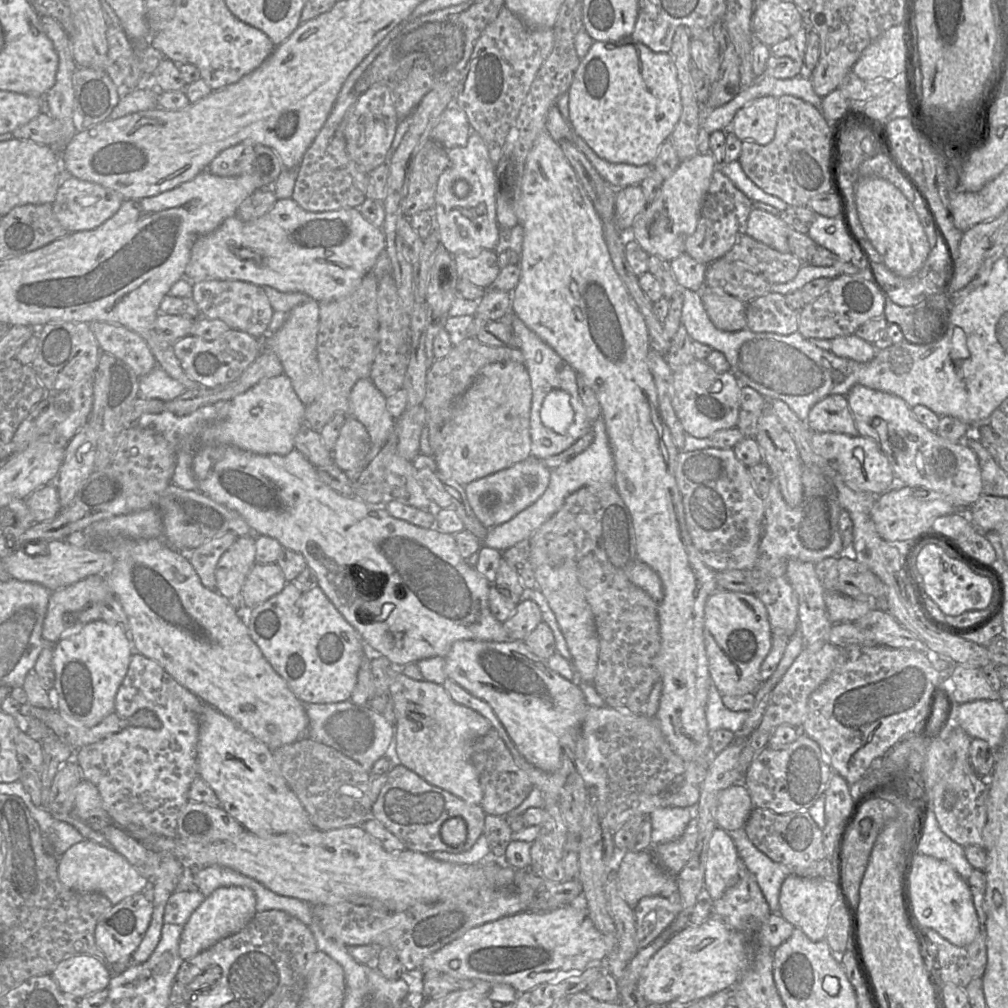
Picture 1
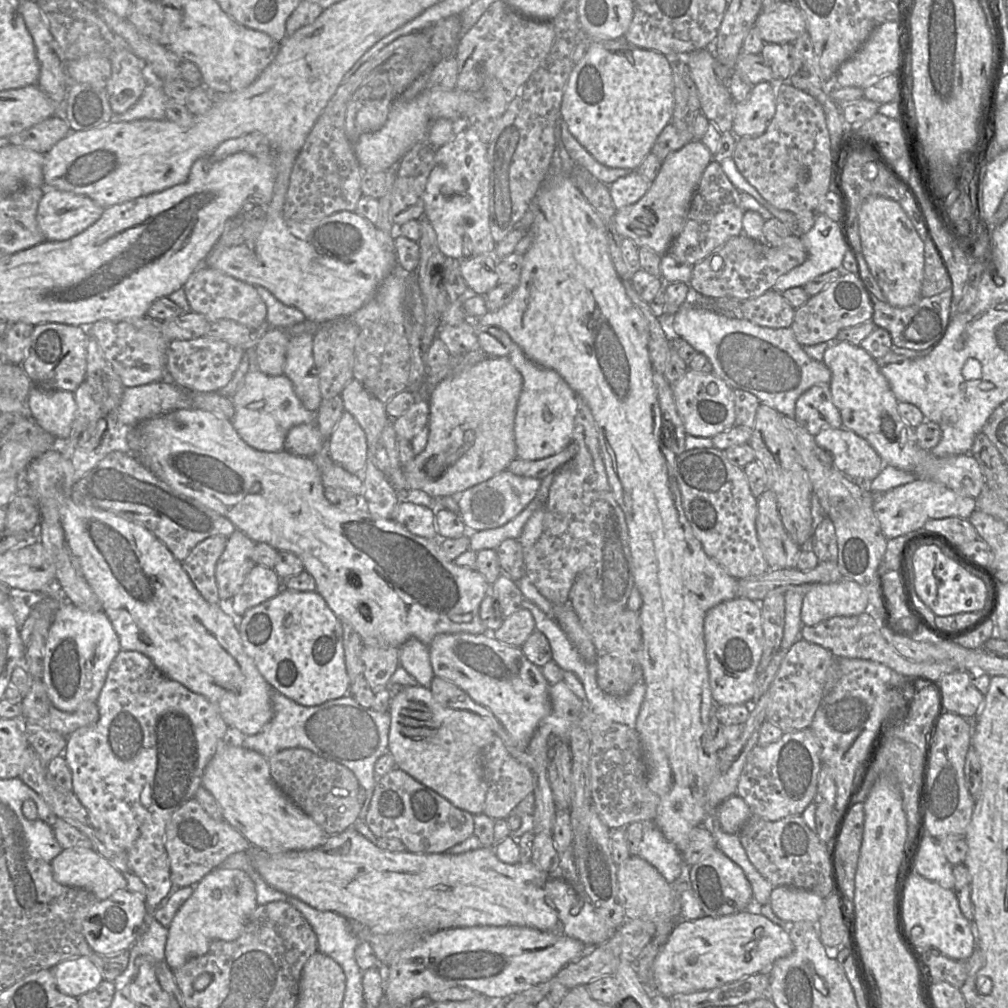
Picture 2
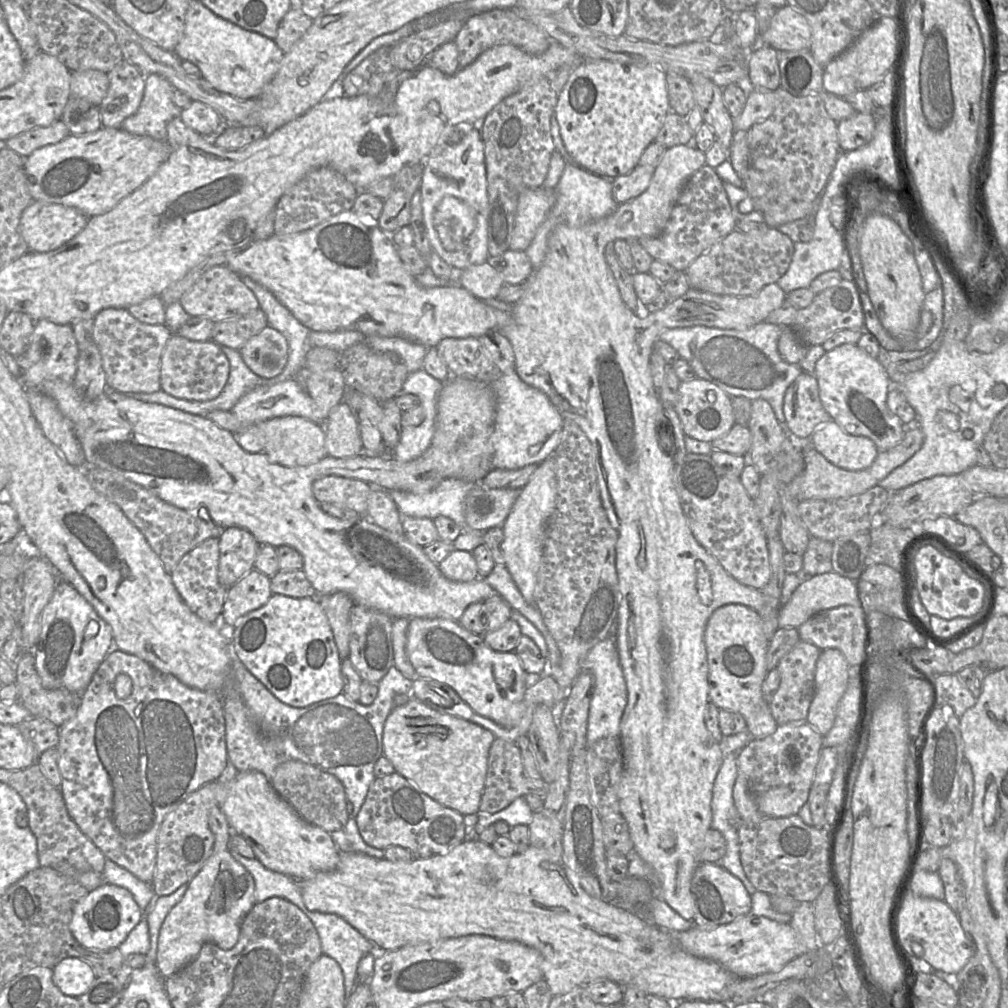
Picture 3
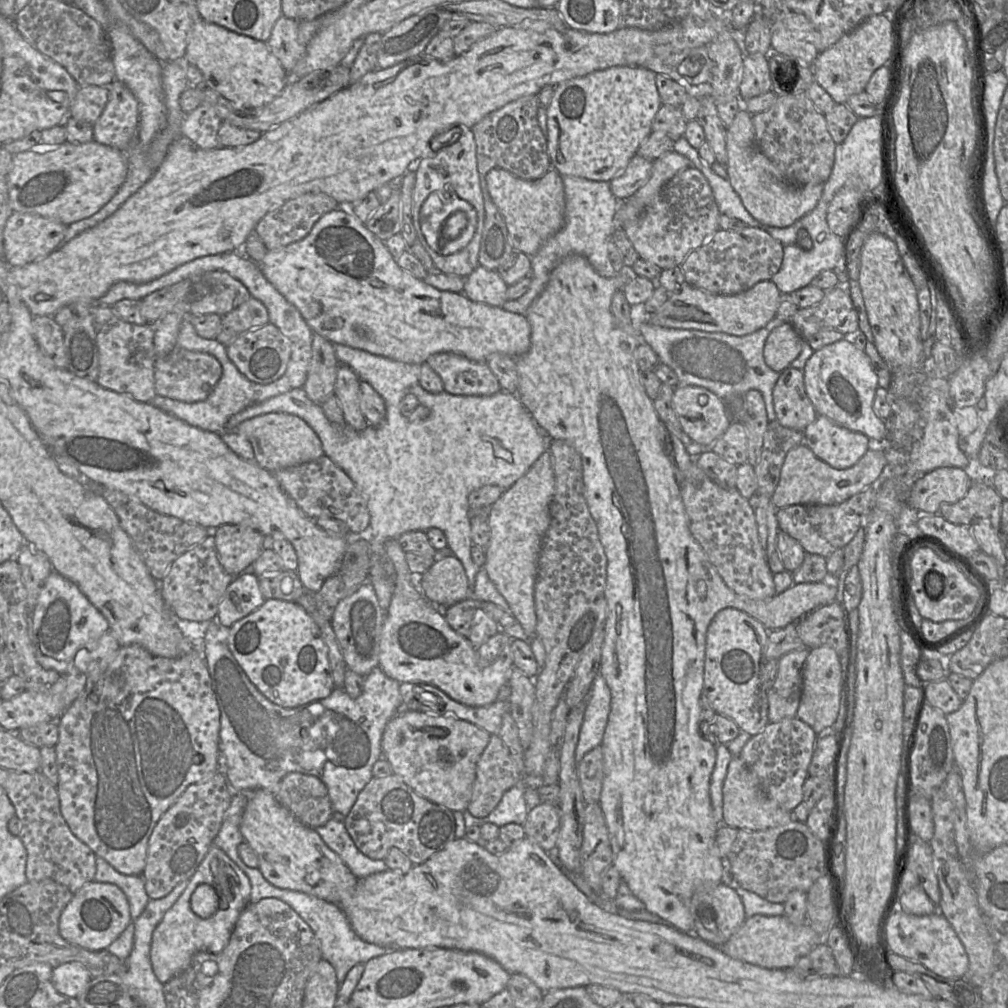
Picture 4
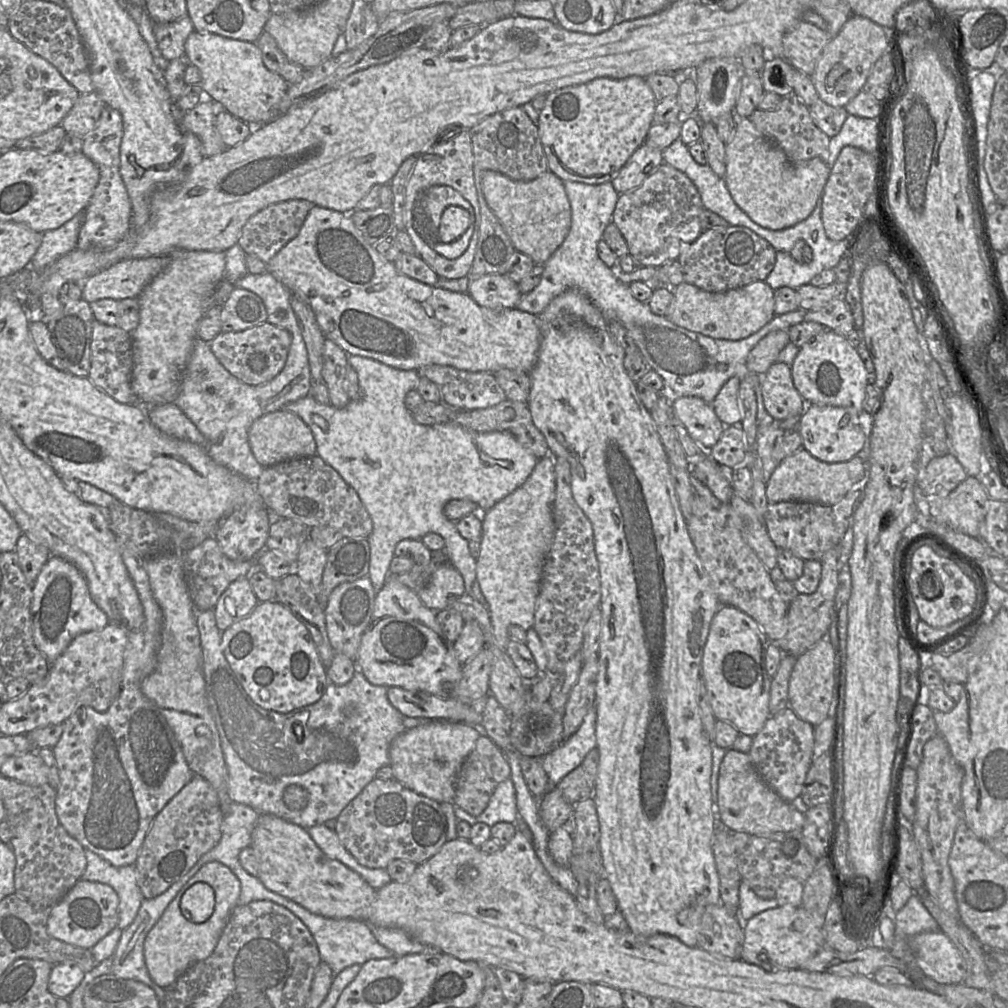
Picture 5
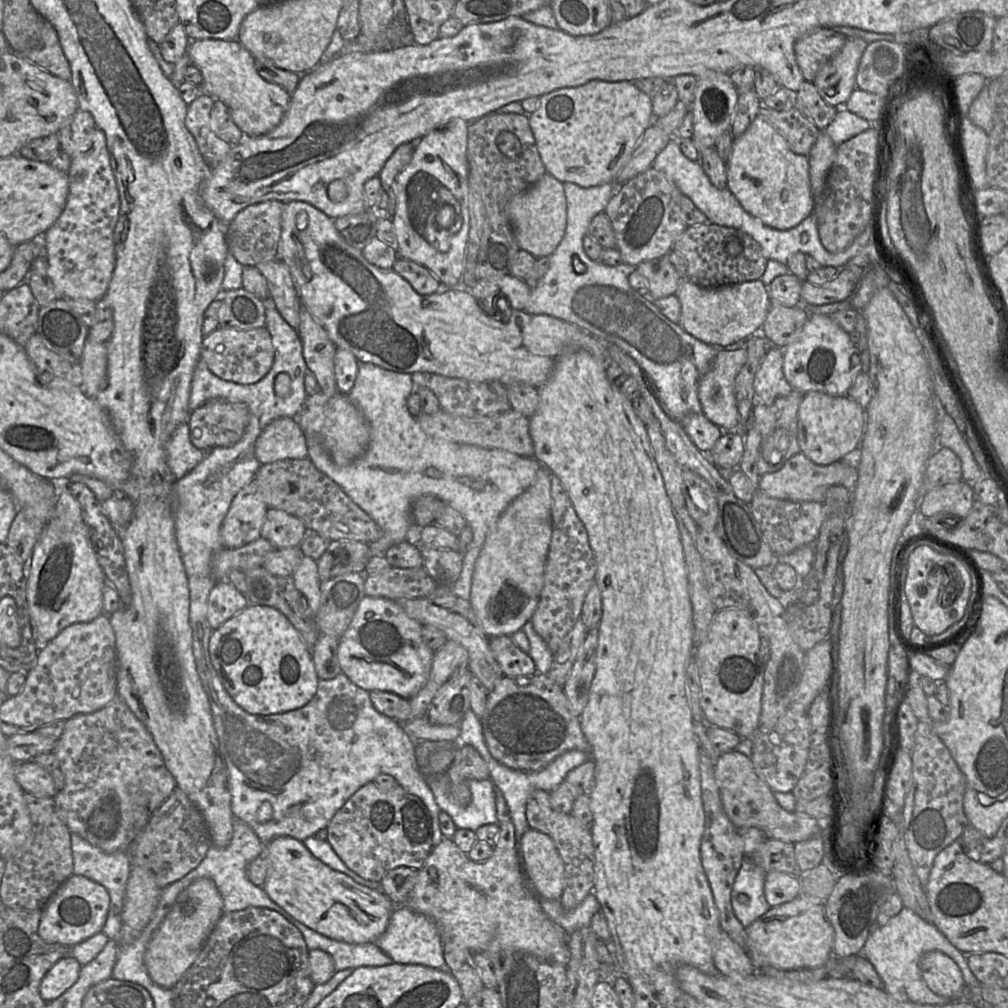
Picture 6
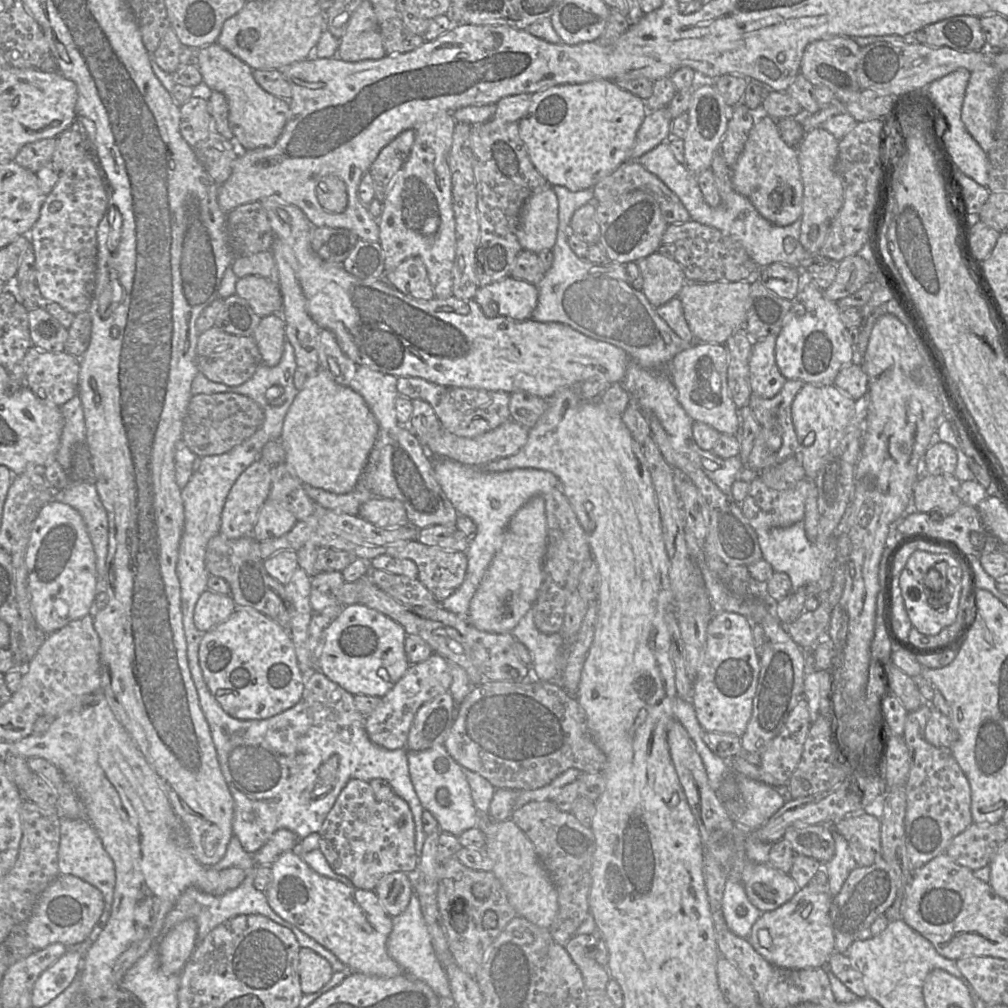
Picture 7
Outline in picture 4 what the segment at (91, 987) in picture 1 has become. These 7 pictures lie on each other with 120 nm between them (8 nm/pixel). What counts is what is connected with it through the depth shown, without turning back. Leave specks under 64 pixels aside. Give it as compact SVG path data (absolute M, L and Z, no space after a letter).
M68 962L52 970L52 984L62 995L78 998L92 979L87 969L78 962Z

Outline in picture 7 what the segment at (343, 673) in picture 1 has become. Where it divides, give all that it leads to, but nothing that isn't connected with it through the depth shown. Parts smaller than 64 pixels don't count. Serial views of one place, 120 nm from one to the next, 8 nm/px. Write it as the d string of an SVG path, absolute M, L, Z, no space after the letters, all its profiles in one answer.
M249 607L237 608L229 618L203 634L199 646L199 664L212 695L227 714L237 719L272 717L295 706L303 693L304 682L288 631Z

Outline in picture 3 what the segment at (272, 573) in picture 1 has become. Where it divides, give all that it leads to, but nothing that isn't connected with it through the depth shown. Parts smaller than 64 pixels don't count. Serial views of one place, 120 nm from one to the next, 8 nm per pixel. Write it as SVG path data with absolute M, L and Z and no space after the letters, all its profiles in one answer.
M252 569L227 588L221 612L225 623L234 626L242 616L267 603L271 596L270 577Z

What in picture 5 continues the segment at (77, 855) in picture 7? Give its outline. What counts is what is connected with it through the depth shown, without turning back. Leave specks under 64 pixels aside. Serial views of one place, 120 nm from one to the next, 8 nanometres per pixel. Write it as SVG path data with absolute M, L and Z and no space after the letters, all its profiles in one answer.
M87 849L85 856L87 864L82 879L108 885L116 892L119 899L117 927L126 929L135 919L144 901L135 865L117 867Z

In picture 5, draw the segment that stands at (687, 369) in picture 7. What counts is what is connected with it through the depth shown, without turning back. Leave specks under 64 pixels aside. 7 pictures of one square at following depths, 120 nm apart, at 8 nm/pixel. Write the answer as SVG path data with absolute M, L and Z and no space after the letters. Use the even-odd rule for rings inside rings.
M776 330L765 335L747 356L746 365L750 372L763 375L778 361L779 353L790 343L787 330ZM738 377L730 378L711 403L724 425L741 424L744 418L744 406L739 396L740 380Z

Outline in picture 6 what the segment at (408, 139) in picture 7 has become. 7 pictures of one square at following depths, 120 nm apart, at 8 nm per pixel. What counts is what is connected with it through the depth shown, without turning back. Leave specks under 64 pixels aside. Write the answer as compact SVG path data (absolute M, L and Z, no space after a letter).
M417 141L407 142L398 146L388 158L378 175L381 182L382 191L386 193L389 198L387 211L390 214L390 219L395 213L397 206L397 198L395 193L396 177L410 162L416 142Z

